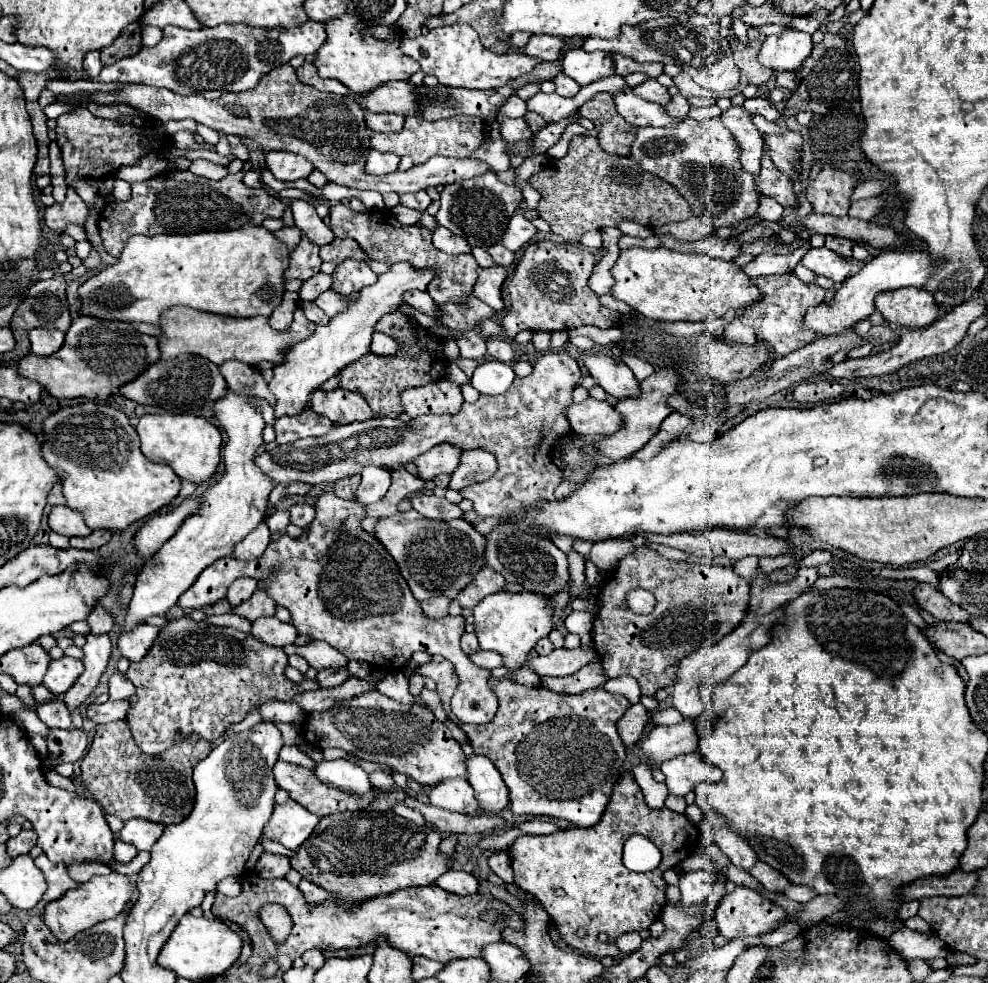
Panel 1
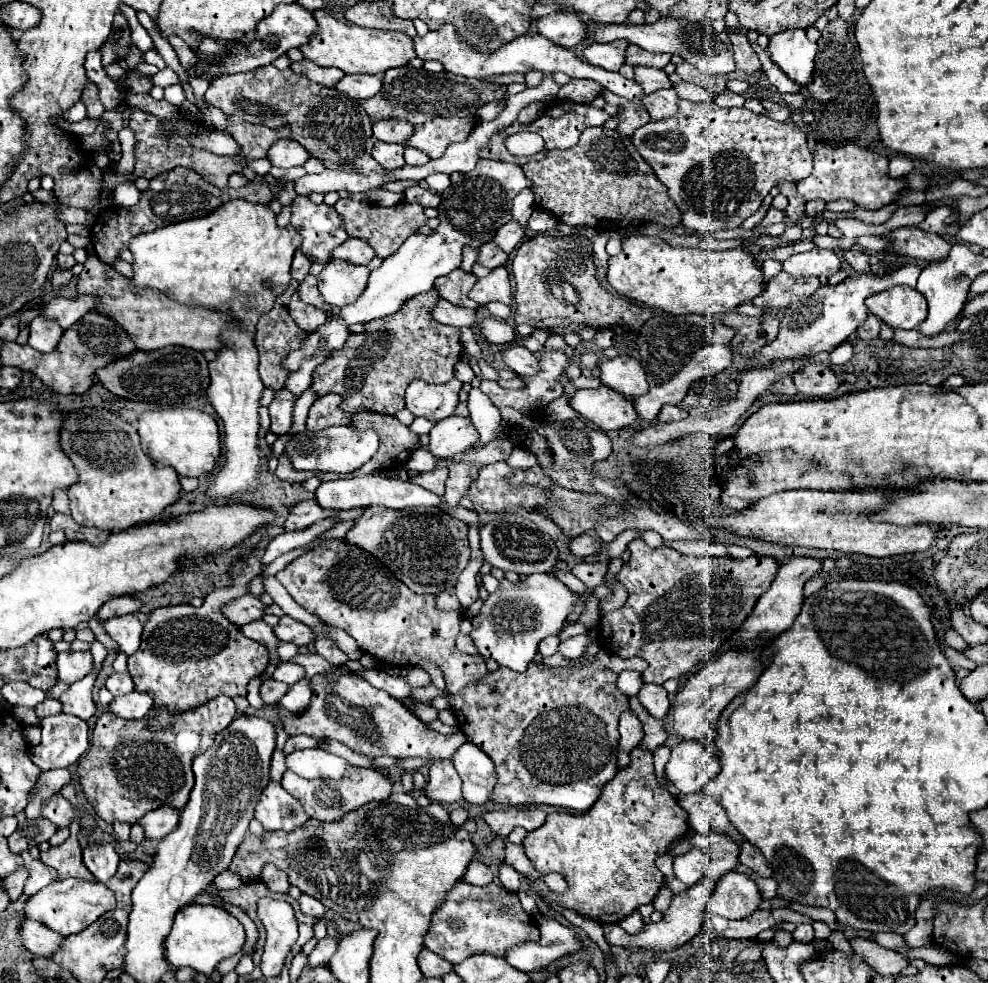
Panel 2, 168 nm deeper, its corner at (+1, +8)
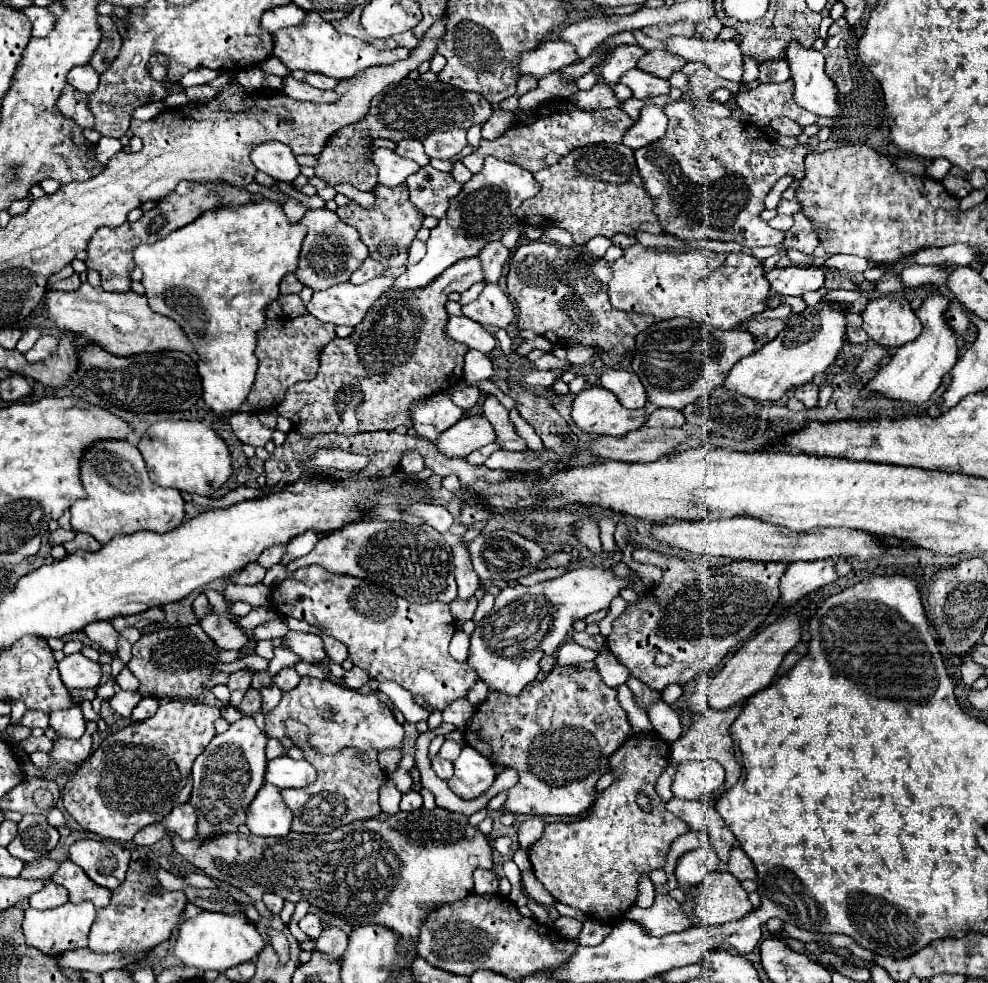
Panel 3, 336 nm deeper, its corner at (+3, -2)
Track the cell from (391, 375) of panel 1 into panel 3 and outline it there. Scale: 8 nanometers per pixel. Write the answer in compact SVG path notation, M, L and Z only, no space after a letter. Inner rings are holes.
M477 256L455 262L455 266L439 274L439 278L435 278L435 282L429 282L429 286L415 290L387 290L381 298L375 300L367 316L353 328L351 336L335 338L325 346L325 352L321 352L321 366L317 376L309 382L297 382L295 386L291 386L283 402L277 406L277 414L289 418L293 422L293 428L303 438L313 438L319 432L337 432L351 436L357 432L395 430L401 424L411 428L409 404L413 400L421 396L433 396L463 380L463 358L469 348L445 334L445 324L449 320L445 304L451 292L461 294L475 282L483 282L483 272L479 270Z

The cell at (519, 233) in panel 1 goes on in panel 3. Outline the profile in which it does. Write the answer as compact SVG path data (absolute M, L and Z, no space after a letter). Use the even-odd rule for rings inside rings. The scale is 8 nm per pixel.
M489 242L481 252L479 252L479 260L481 260L481 268L485 274L485 284L491 282L499 282L501 278L501 270L505 260L509 258L509 250L501 244L501 242Z

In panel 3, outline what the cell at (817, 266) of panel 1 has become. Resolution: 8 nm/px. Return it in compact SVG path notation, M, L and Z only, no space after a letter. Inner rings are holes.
M775 268L765 276L771 290L781 296L803 296L809 290L819 290L825 282L821 268Z

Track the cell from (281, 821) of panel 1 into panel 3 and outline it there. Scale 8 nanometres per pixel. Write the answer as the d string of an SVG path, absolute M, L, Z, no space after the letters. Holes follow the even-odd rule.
M263 784L263 788L257 792L255 800L247 808L245 824L251 830L251 834L259 836L283 836L289 834L291 826L291 810L287 810L279 788L271 784Z

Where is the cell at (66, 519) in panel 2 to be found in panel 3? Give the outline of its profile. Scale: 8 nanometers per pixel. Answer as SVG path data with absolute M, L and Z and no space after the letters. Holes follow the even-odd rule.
M59 528L59 530L51 532L49 542L51 542L51 546L57 546L57 544L65 544L65 542L71 540L71 538L75 538L75 532L73 532L73 530L63 530L63 528Z

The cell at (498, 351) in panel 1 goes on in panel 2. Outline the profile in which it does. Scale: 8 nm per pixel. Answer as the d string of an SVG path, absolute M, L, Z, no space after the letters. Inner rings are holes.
M509 346L501 352L501 358L507 368L517 372L517 376L531 376L539 372L539 360L525 346Z

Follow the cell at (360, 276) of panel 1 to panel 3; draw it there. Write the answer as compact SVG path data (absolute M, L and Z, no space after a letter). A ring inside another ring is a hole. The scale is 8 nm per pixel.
M381 276L367 284L355 286L351 282L331 286L323 292L315 292L311 302L307 304L307 312L313 314L321 322L357 326L369 306L393 286L393 276Z

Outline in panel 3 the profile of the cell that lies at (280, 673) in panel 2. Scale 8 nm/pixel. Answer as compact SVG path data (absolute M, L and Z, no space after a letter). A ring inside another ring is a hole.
M267 686L267 688L263 688L263 690L261 690L261 696L263 696L261 712L263 712L263 714L269 714L269 712L277 706L281 694L283 694L283 690L279 690L277 686Z

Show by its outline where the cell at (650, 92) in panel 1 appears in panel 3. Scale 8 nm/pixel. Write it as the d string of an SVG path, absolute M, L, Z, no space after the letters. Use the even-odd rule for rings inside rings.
M633 68L627 74L623 74L619 78L619 82L629 86L633 90L635 98L653 98L653 96L669 94L669 90L671 90L667 80L661 80L653 74L647 74L647 72L639 70L639 68Z

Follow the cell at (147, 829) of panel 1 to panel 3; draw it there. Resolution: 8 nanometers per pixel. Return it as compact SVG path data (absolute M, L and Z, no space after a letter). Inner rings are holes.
M185 802L181 806L175 806L167 818L161 822L169 832L177 832L183 840L191 840L197 836L197 812L195 808Z

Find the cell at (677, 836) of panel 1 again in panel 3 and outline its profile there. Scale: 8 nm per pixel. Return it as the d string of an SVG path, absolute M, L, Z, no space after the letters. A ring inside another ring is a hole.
M647 732L647 734L633 734L629 736L621 748L609 758L611 772L615 772L617 780L605 788L593 802L589 814L581 820L575 822L557 822L557 824L547 824L543 836L539 842L535 842L529 848L529 860L533 864L533 872L537 880L555 896L557 902L573 906L583 910L589 918L607 922L613 926L619 918L625 916L625 912L635 904L637 896L637 880L641 874L649 874L657 868L665 866L667 852L671 848L671 842L685 832L689 832L689 826L675 818L667 808L665 802L657 796L655 792L655 782L663 774L663 770L669 766L669 742L659 738L657 732ZM637 792L645 792L651 798L651 812L643 812L635 798Z

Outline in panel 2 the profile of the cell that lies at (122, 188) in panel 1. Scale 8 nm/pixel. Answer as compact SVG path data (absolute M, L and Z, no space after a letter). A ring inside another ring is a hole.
M123 182L113 192L113 202L117 206L133 206L139 200L139 190L133 182Z

